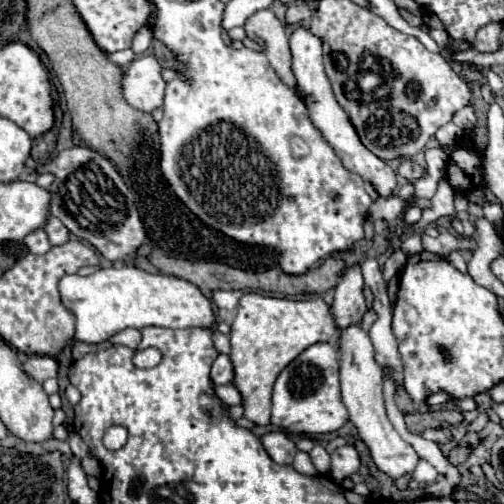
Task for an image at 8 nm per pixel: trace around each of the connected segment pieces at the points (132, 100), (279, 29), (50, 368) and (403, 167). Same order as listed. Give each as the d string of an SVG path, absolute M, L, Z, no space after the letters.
M153 51L137 55L129 63L121 77L121 89L125 101L139 111L153 113L155 109L163 107L163 67Z
M261 9L253 13L245 21L245 31L249 39L253 39L263 47L263 53L267 55L269 63L275 67L279 77L297 91L295 79L291 73L291 51L289 51L287 29L275 17L275 13L271 9Z
M31 355L23 363L23 367L25 367L27 375L39 383L43 383L49 377L57 377L57 361L47 355Z
M403 159L401 161L401 165L399 165L399 169L397 169L397 173L401 175L401 177L405 177L407 181L417 181L417 179L421 179L421 165L417 165L415 161L411 161L411 159Z

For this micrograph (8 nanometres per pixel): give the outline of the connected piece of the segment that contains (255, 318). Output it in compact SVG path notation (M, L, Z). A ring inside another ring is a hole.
M245 293L231 325L231 361L235 367L233 385L243 395L245 417L255 425L267 425L271 413L271 391L277 375L307 347L317 341L331 341L333 335L337 337L335 317L321 297L293 301Z

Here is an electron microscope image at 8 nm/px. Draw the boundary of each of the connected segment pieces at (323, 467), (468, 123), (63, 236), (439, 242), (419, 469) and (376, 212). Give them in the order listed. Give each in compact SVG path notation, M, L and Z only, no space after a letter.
M315 445L313 447L313 451L309 453L311 455L311 459L313 459L313 465L315 465L315 469L319 471L319 473L329 473L331 471L331 455L325 451L325 447L321 447L321 445Z
M465 107L465 109L461 109L459 113L455 113L455 119L453 119L459 127L463 127L463 129L473 129L475 127L475 123L477 123L477 117L475 117L475 113L473 113L473 109L471 107Z
M49 217L47 223L45 223L45 227L43 227L43 231L47 233L51 245L61 245L61 243L65 243L65 241L71 239L69 229L57 217Z
M441 233L439 237L429 237L429 235L421 235L421 243L425 251L431 251L435 255L447 257L451 251L455 249L475 249L475 239L467 239L467 237L455 237L451 233Z
M420 459L415 471L413 471L413 479L419 481L419 483L433 483L437 479L437 473L435 467L429 465L429 463L423 459Z
M397 195L389 197L389 199L377 199L373 201L371 209L369 209L369 219L385 219L385 221L395 221L401 215L405 201L401 201Z

